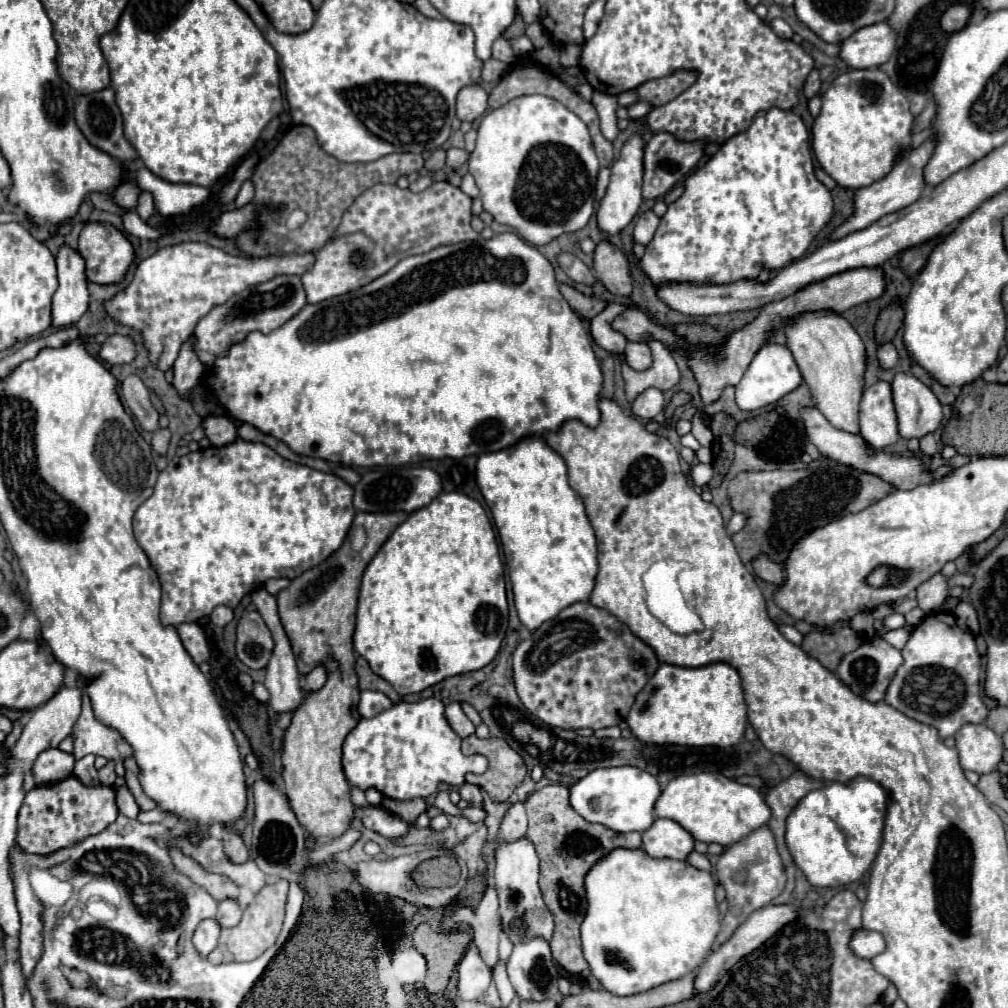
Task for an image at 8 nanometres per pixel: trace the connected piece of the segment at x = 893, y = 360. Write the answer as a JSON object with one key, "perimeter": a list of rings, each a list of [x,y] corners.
{"perimeter":[[[886,343],[880,347],[880,367],[882,369],[894,369],[898,363],[898,351],[892,343]]]}

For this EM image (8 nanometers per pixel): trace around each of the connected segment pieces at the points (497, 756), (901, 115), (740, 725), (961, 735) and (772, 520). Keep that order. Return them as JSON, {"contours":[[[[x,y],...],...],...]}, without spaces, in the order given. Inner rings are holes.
{"contours":[[[[470,735],[462,741],[462,753],[484,753],[488,757],[488,771],[484,775],[466,773],[466,783],[480,785],[494,801],[506,801],[526,777],[524,759],[504,739],[478,739]]],[[[878,67],[838,75],[822,95],[822,111],[812,127],[812,149],[820,167],[842,187],[860,189],[884,179],[896,157],[910,151],[914,115],[904,93]]],[[[712,663],[698,669],[660,665],[636,697],[626,723],[634,737],[648,745],[738,745],[748,723],[748,705],[742,693],[742,679],[728,663]]],[[[964,725],[956,733],[956,749],[962,769],[976,771],[978,775],[990,773],[1002,759],[1002,739],[986,725]]],[[[844,465],[830,469],[798,469],[798,471],[764,471],[764,473],[740,473],[728,485],[734,511],[748,515],[748,523],[738,531],[732,541],[744,563],[756,555],[766,553],[770,559],[784,563],[792,543],[810,531],[846,513],[862,511],[874,501],[886,497],[892,485],[876,475],[860,473]],[[784,497],[784,509],[782,509]]]]}

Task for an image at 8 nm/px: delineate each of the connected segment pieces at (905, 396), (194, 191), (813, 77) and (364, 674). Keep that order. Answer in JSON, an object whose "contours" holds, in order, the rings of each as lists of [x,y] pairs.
{"contours":[[[[896,373],[890,385],[898,415],[898,431],[904,439],[920,439],[938,429],[942,421],[942,403],[928,385],[910,373]]],[[[140,165],[140,169],[134,169],[128,175],[124,175],[124,179],[136,179],[140,183],[142,191],[150,191],[154,195],[156,211],[160,211],[166,217],[188,213],[190,209],[202,205],[210,197],[210,191],[206,187],[164,181],[164,179],[152,175],[144,165]]],[[[814,69],[810,75],[808,75],[808,79],[806,79],[806,85],[804,85],[804,97],[806,99],[812,99],[816,93],[820,93],[820,71],[818,69]]],[[[356,657],[356,673],[358,673],[358,679],[360,679],[360,689],[372,689],[372,691],[382,691],[386,693],[394,703],[400,701],[400,695],[398,691],[386,681],[386,679],[380,679],[378,675],[374,675],[368,667],[368,663],[362,659],[362,657]]]]}

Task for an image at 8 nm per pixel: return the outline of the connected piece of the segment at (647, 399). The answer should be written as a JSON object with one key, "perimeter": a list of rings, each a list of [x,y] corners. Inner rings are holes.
{"perimeter":[[[650,387],[646,391],[642,391],[634,403],[632,403],[632,413],[636,417],[642,417],[646,421],[650,421],[652,417],[656,417],[660,411],[664,409],[664,395],[660,389]]]}

